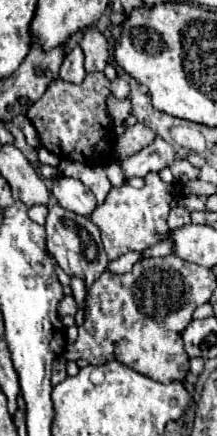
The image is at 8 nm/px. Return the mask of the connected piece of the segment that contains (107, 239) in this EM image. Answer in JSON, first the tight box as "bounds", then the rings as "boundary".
{"bounds":[91,172,179,260],"boundary":[[[149,172],[145,176],[145,186],[141,190],[123,184],[121,188],[113,188],[105,200],[105,204],[97,206],[91,214],[91,220],[101,230],[101,240],[109,260],[115,260],[129,250],[147,250],[161,242],[169,234],[167,216],[171,212],[171,202],[179,196],[175,184],[167,184],[161,180],[157,172]]]}

